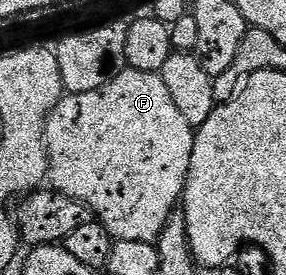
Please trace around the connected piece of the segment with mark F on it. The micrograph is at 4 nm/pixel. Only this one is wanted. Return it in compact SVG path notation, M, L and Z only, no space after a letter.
M126 67L107 86L87 94L65 94L45 124L52 187L89 207L114 240L156 244L163 226L178 211L191 166L195 130L175 107L163 78L156 72Z

